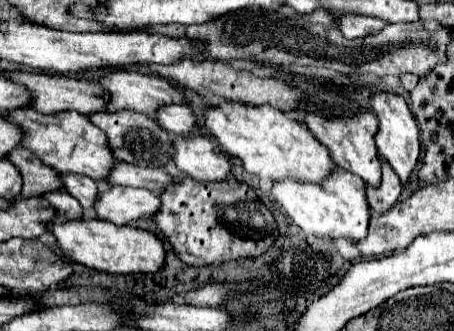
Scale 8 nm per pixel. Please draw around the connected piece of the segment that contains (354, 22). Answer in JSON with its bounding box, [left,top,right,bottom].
[337,16,387,40]

